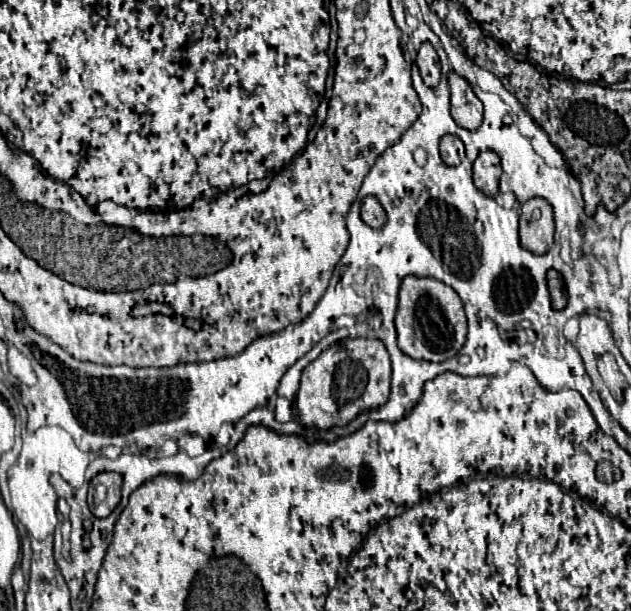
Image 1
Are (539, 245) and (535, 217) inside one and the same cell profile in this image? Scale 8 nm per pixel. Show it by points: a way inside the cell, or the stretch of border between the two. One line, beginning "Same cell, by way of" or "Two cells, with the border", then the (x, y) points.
Same cell, by way of (532, 231)

